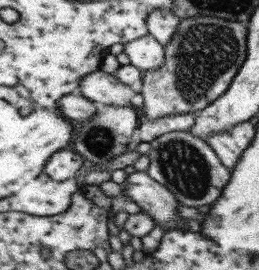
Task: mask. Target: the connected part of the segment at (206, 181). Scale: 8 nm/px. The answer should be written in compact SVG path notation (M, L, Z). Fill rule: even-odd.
M191 131L169 132L151 141L150 146L147 154L150 158L149 176L165 185L180 204L188 207L213 204L221 196L223 186L231 180L231 170L222 163L215 149Z

